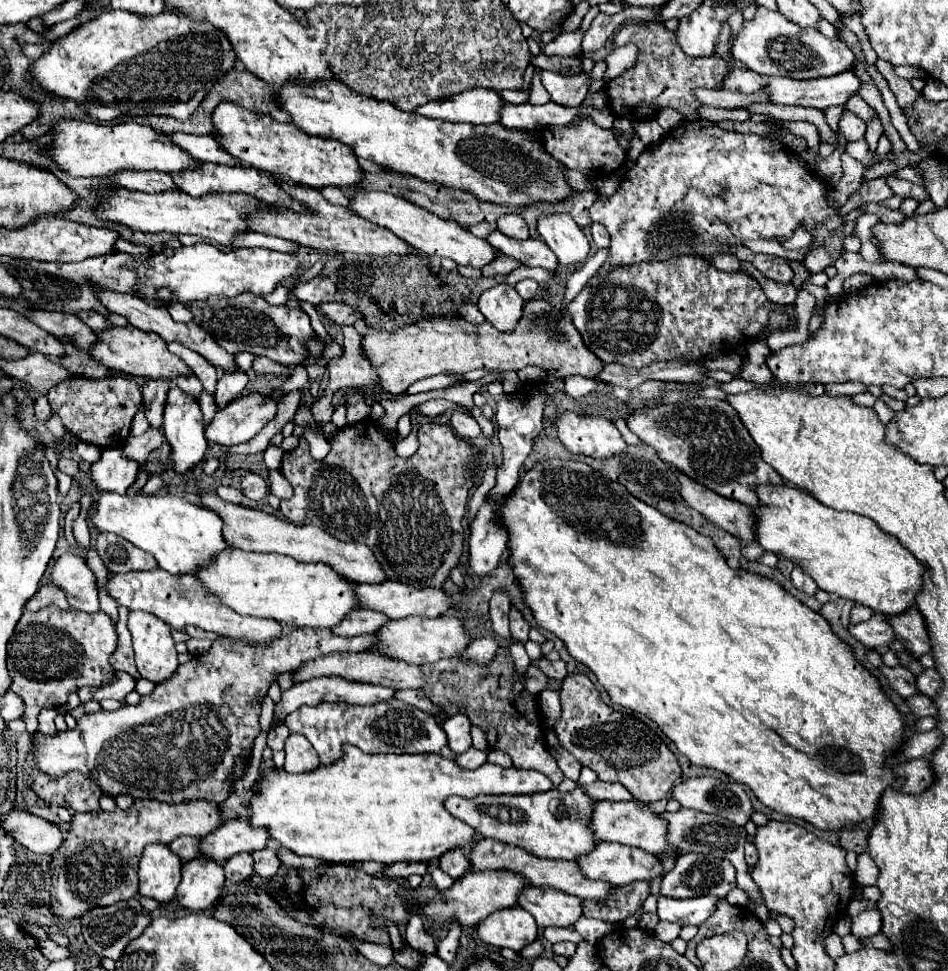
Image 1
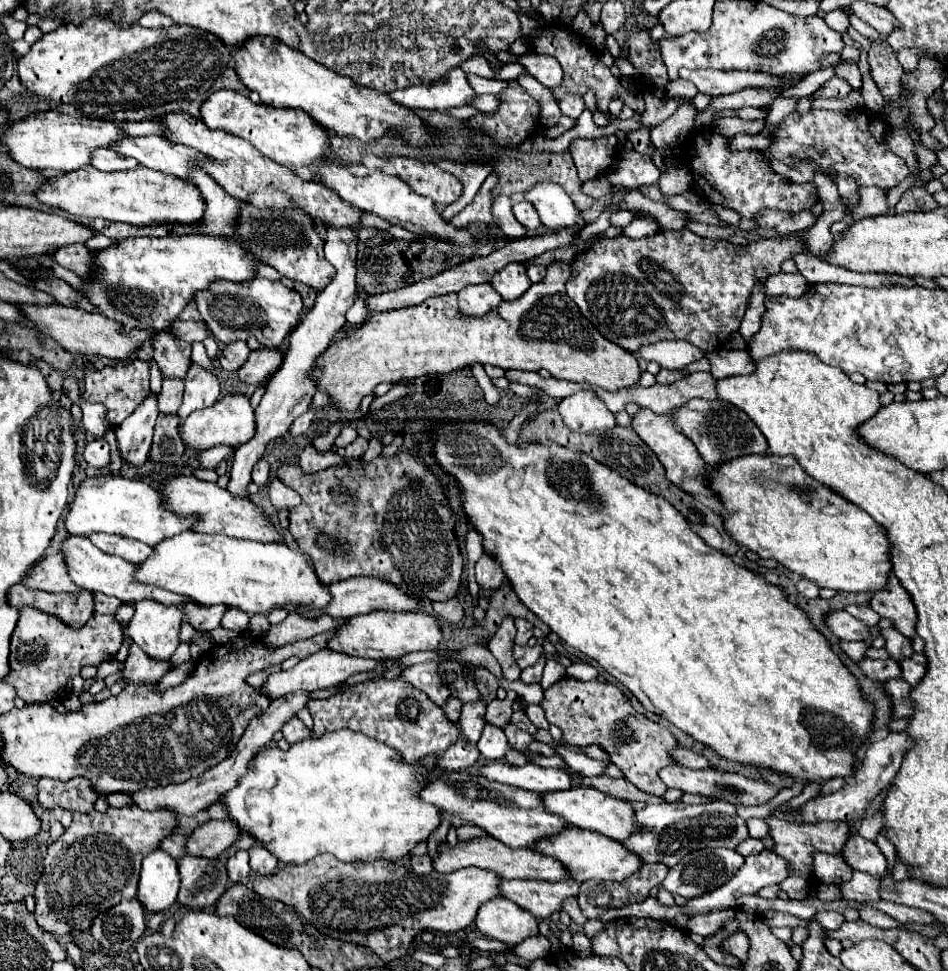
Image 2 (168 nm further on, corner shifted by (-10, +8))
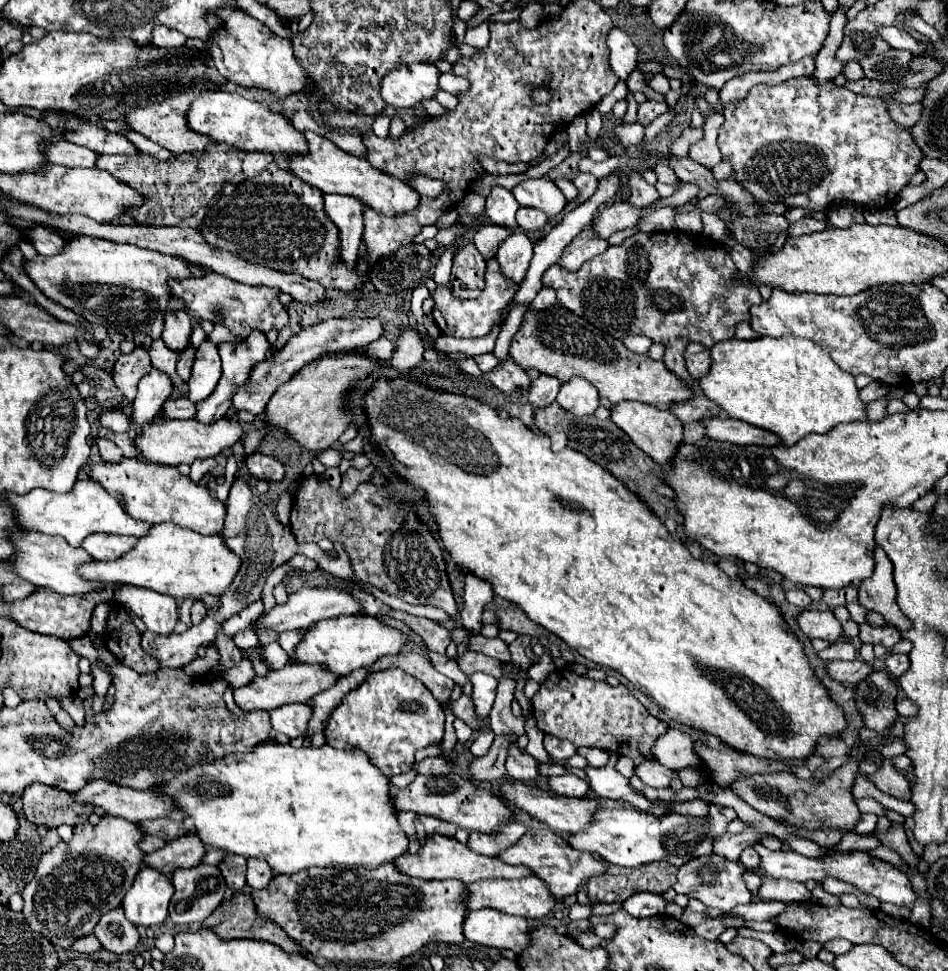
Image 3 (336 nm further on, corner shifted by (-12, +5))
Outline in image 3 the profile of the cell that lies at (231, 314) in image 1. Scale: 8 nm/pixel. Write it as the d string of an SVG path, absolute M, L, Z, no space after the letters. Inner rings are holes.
M208 272L202 278L188 278L188 280L170 280L168 286L172 288L174 296L182 298L186 308L204 320L210 320L212 324L226 326L232 336L236 338L248 338L252 330L268 332L276 328L278 332L288 324L288 308L280 302L278 294L280 290L272 290L268 286L248 286L240 282L232 282L230 278L224 278L216 272Z

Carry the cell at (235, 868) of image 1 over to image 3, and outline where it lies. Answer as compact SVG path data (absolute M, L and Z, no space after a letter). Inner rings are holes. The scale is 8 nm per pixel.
M228 854L220 862L220 870L222 870L222 876L224 876L226 884L230 888L234 888L236 892L246 886L246 858L244 856Z

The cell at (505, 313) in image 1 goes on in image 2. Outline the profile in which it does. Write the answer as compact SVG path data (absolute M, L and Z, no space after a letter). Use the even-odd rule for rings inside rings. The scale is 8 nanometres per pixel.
M510 263L504 269L496 271L490 283L502 295L504 301L518 299L532 285L532 281L526 275L526 265L522 265L522 263Z

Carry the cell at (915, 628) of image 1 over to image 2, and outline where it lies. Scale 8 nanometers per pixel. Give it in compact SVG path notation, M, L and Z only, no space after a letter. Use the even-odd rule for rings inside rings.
M890 573L890 579L882 591L876 591L870 599L870 607L886 619L892 619L896 629L912 639L916 635L914 631L914 605L910 603L910 595L902 591L902 585L898 583L898 577Z

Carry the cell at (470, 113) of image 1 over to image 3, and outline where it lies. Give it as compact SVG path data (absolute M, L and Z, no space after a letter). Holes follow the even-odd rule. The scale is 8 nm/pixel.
M406 64L390 72L382 80L382 98L388 106L394 106L394 108L416 108L424 100L436 98L436 94L440 92L440 84L438 84L440 74L442 72L434 64Z

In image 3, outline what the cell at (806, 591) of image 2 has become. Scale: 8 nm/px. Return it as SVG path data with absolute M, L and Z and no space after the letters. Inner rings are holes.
M788 590L788 592L786 592L786 598L788 598L792 604L800 606L800 608L806 608L806 606L812 604L810 596L808 596L804 590Z

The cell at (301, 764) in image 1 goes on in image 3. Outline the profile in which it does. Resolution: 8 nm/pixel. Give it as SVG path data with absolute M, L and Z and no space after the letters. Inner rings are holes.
M284 704L272 710L270 718L276 732L286 734L288 738L296 738L306 734L308 722L312 718L312 708L308 704Z

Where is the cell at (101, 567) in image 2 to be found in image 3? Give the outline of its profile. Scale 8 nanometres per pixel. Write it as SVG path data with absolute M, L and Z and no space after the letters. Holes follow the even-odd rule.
M24 530L24 532L14 534L14 544L18 548L18 554L14 558L16 572L22 578L34 582L36 586L50 588L58 594L88 594L88 592L102 590L102 588L112 588L116 592L124 586L124 584L108 586L104 582L88 582L86 578L80 578L80 566L94 562L94 558L82 546L80 548L68 546L68 542L64 542L64 538L60 538L60 536L48 536L48 534Z

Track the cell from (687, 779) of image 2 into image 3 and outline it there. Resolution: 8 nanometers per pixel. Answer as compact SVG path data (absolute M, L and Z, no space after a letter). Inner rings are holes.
M646 760L636 768L636 776L640 776L642 782L646 782L648 786L668 788L672 778L678 778L678 770L670 770L670 768L662 766L660 762Z

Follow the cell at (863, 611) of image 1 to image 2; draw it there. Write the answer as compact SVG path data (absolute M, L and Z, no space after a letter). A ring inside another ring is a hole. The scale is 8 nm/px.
M848 605L846 611L848 611L852 617L860 619L860 621L862 621L864 625L868 625L868 627L876 627L878 621L880 621L880 617L878 617L868 605Z

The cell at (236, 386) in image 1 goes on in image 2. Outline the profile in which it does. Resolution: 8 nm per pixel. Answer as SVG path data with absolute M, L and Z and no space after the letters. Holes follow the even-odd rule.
M256 349L250 353L248 361L238 369L238 377L246 385L262 385L268 377L272 377L282 365L280 349Z

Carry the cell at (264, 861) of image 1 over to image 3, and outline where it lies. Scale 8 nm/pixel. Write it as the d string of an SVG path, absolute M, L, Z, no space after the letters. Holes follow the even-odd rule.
M248 858L248 874L246 874L248 886L254 890L266 888L270 880L272 880L272 868L268 866L268 862L264 862L262 858Z

